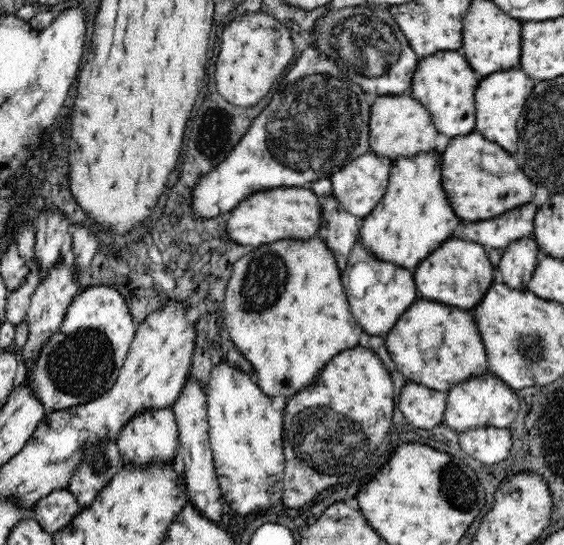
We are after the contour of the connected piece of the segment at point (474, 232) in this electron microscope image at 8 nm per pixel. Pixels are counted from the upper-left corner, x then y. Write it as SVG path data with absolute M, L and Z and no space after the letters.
M528 203L490 221L464 223L464 239L503 251L518 239L532 237L536 206Z

